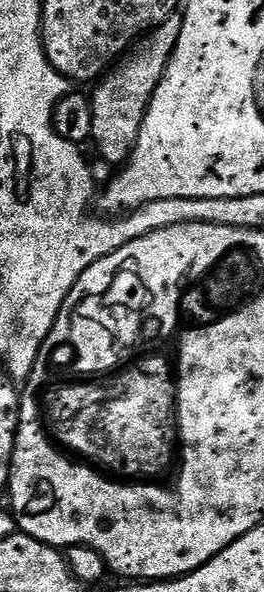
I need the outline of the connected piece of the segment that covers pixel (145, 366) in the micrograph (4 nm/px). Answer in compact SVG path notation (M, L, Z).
M151 355L148 359L133 364L128 371L122 371L115 373L120 375L112 374L107 377L112 379L95 383L92 387L87 384L90 382L75 381L72 382L75 383L72 387L57 388L47 400L42 400L42 418L60 448L83 461L96 459L91 461L98 464L104 472L119 477L159 475L170 465L171 458L174 455L176 458L177 455L177 379L172 364L170 367L161 356Z

